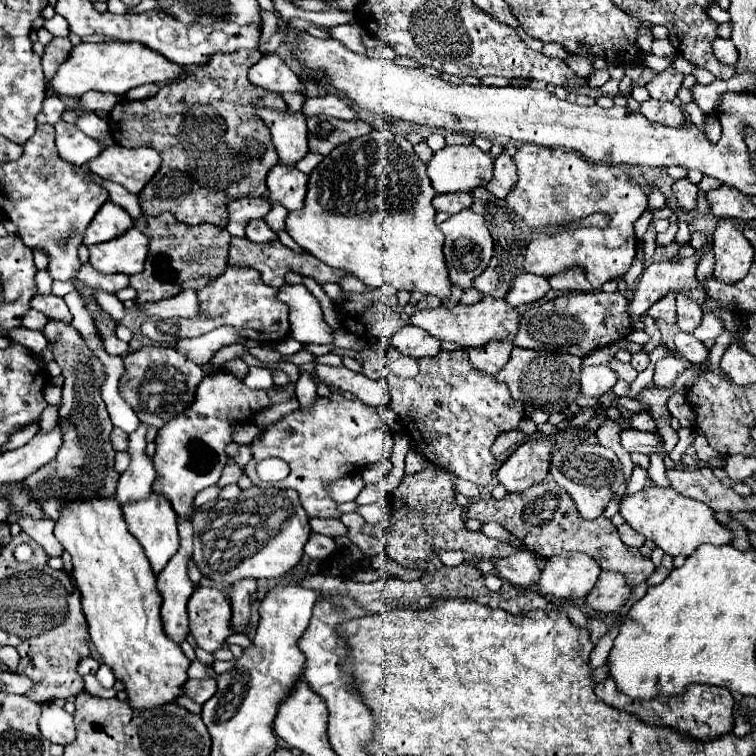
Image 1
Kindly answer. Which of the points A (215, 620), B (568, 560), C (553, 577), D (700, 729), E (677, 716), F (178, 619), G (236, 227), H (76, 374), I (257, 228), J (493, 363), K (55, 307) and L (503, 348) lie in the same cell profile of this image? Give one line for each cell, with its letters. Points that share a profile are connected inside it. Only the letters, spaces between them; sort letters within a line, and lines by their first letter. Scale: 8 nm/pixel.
A
B C
D E
F
G
H
I
J L
K

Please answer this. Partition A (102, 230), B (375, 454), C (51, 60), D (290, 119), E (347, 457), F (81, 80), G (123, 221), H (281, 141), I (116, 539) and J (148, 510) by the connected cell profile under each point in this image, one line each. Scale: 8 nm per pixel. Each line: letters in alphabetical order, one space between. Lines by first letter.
A G
B E
C
D H
F
I
J

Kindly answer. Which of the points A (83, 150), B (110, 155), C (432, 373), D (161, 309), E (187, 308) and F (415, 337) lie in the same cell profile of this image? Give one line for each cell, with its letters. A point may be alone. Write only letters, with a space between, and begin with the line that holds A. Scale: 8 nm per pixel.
A
B
C
D E
F

